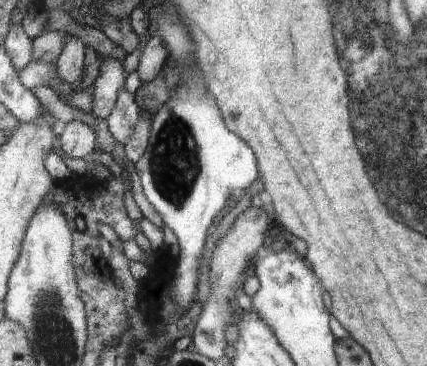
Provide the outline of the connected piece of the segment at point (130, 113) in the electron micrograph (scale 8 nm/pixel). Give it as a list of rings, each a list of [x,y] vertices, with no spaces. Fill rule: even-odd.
[[[125,88],[120,90],[115,106],[106,119],[109,132],[123,146],[130,141],[134,133],[135,125],[141,116],[140,111],[140,107],[135,102],[134,94]]]

